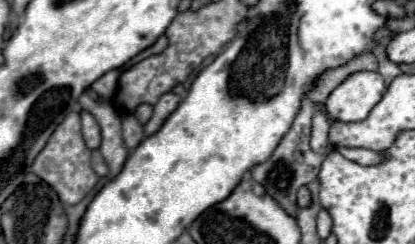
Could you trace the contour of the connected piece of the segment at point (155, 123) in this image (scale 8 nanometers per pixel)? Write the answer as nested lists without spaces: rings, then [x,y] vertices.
[[[164,93],[160,97],[160,101],[154,105],[154,115],[144,125],[144,133],[146,135],[154,135],[162,127],[162,123],[166,121],[166,117],[178,107],[178,103],[180,103],[180,97],[176,93]]]

